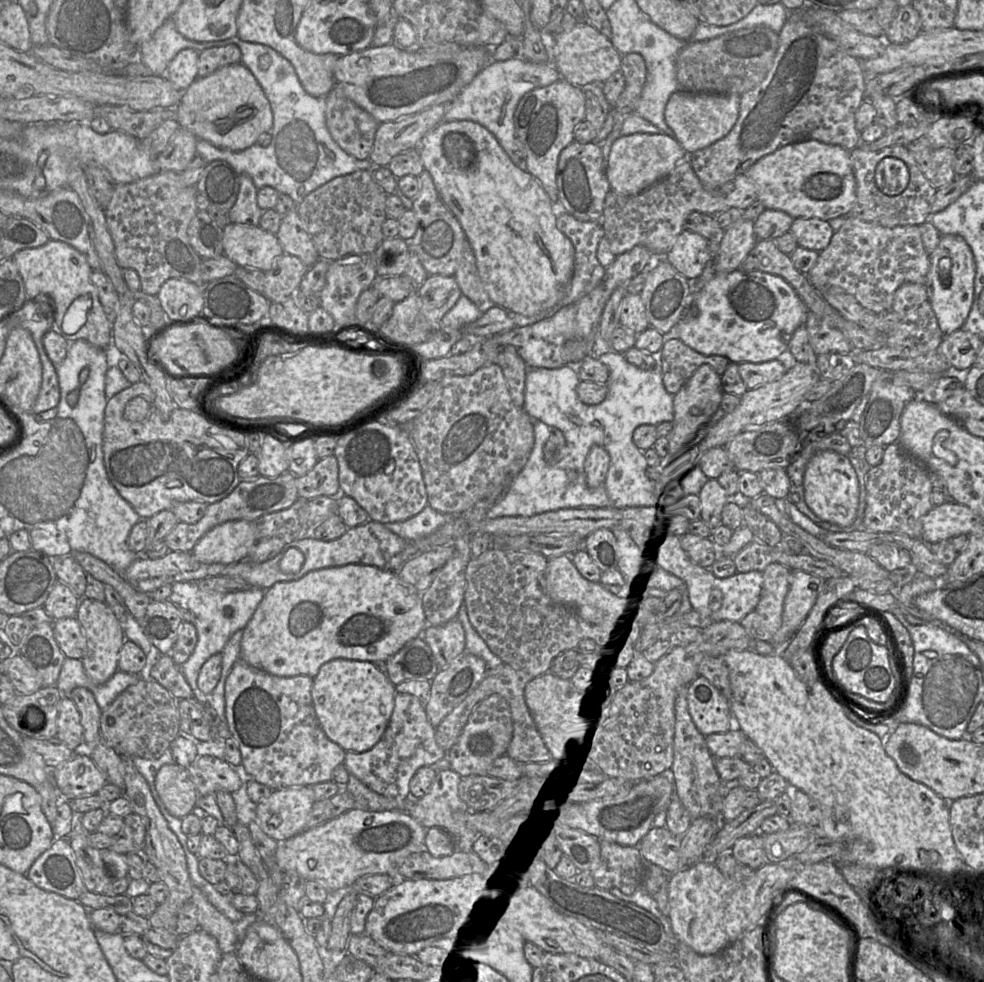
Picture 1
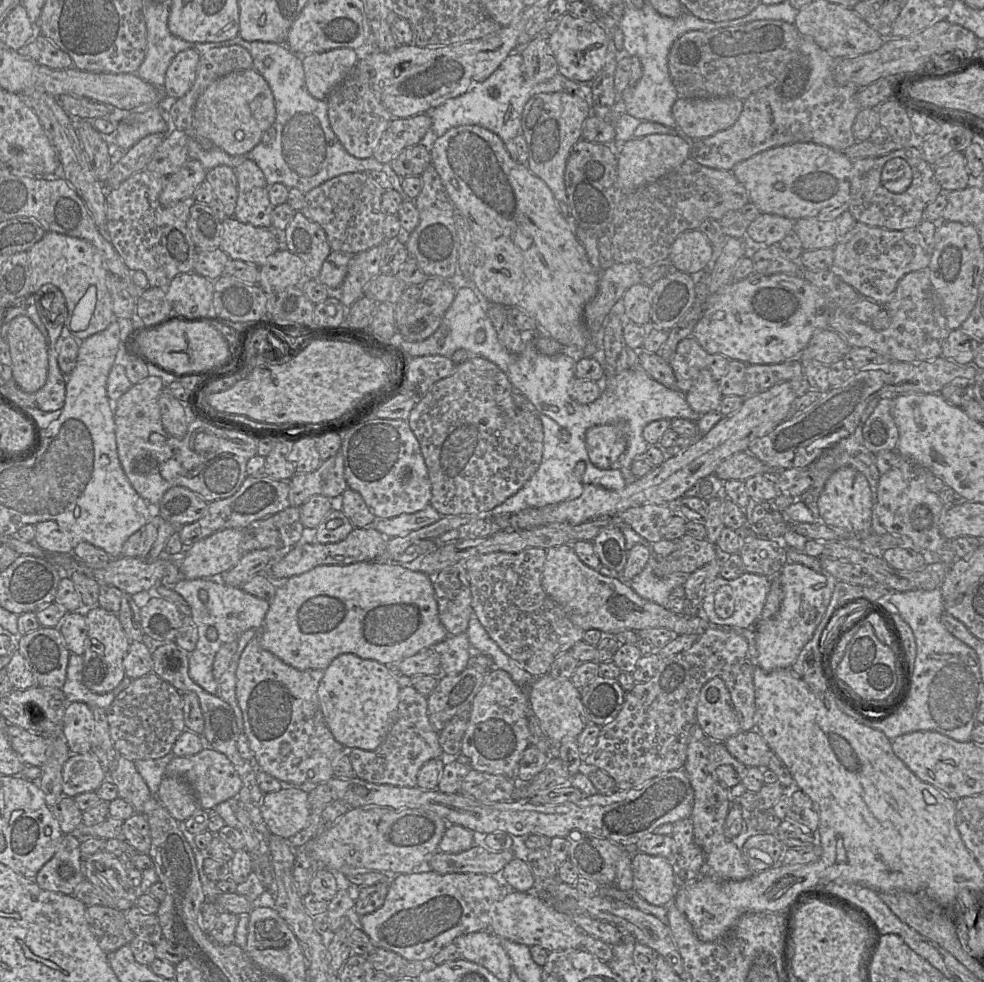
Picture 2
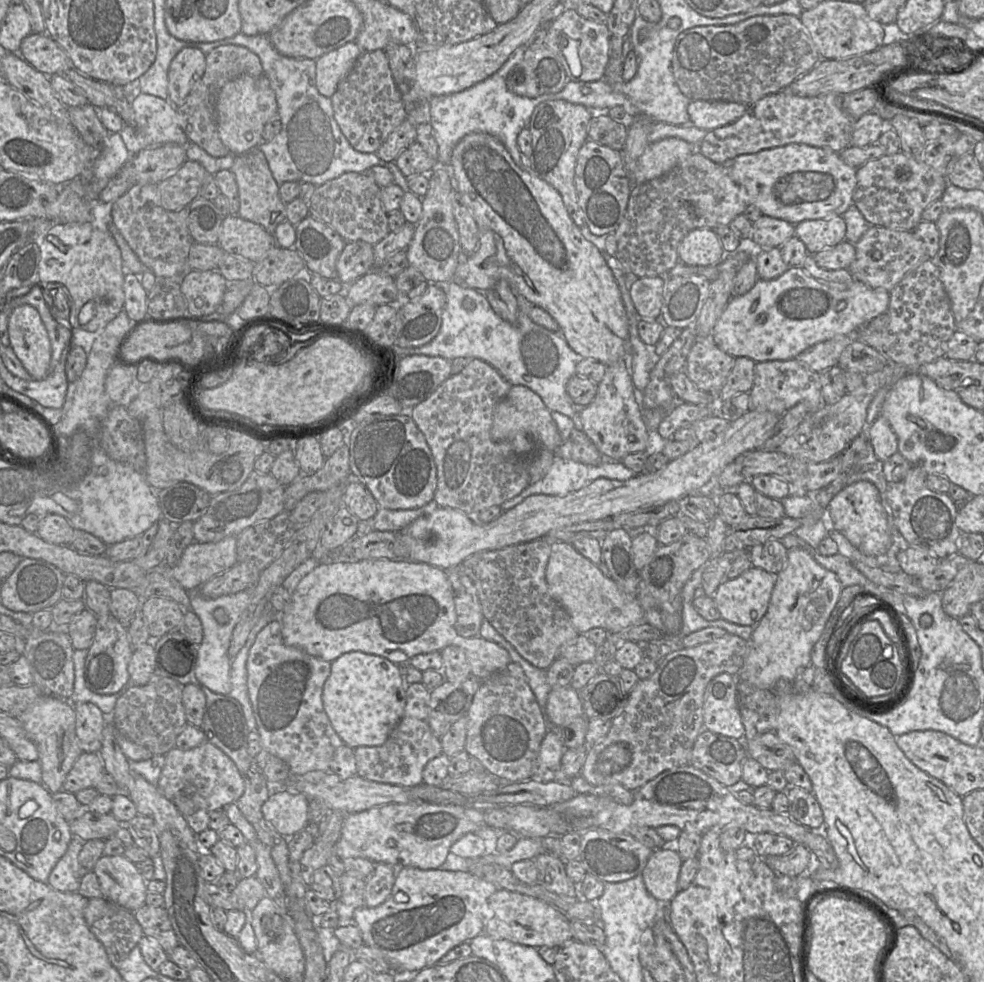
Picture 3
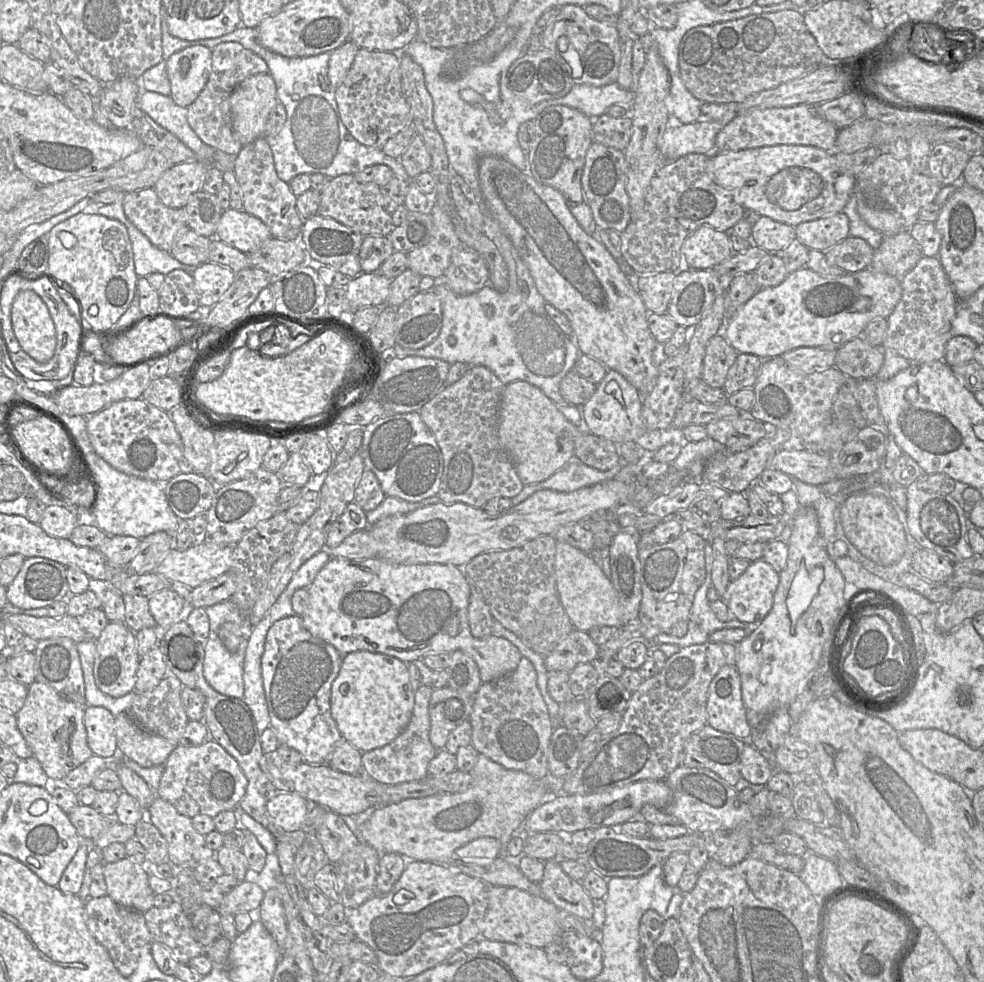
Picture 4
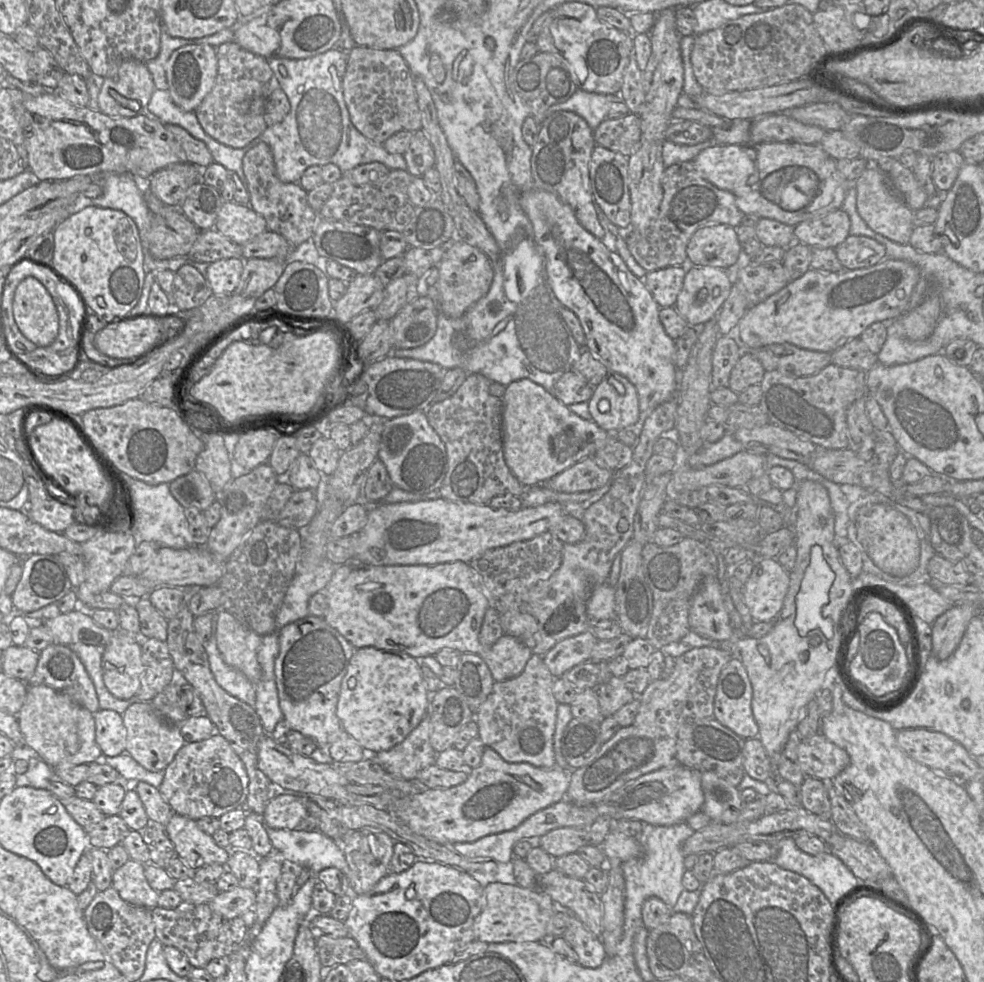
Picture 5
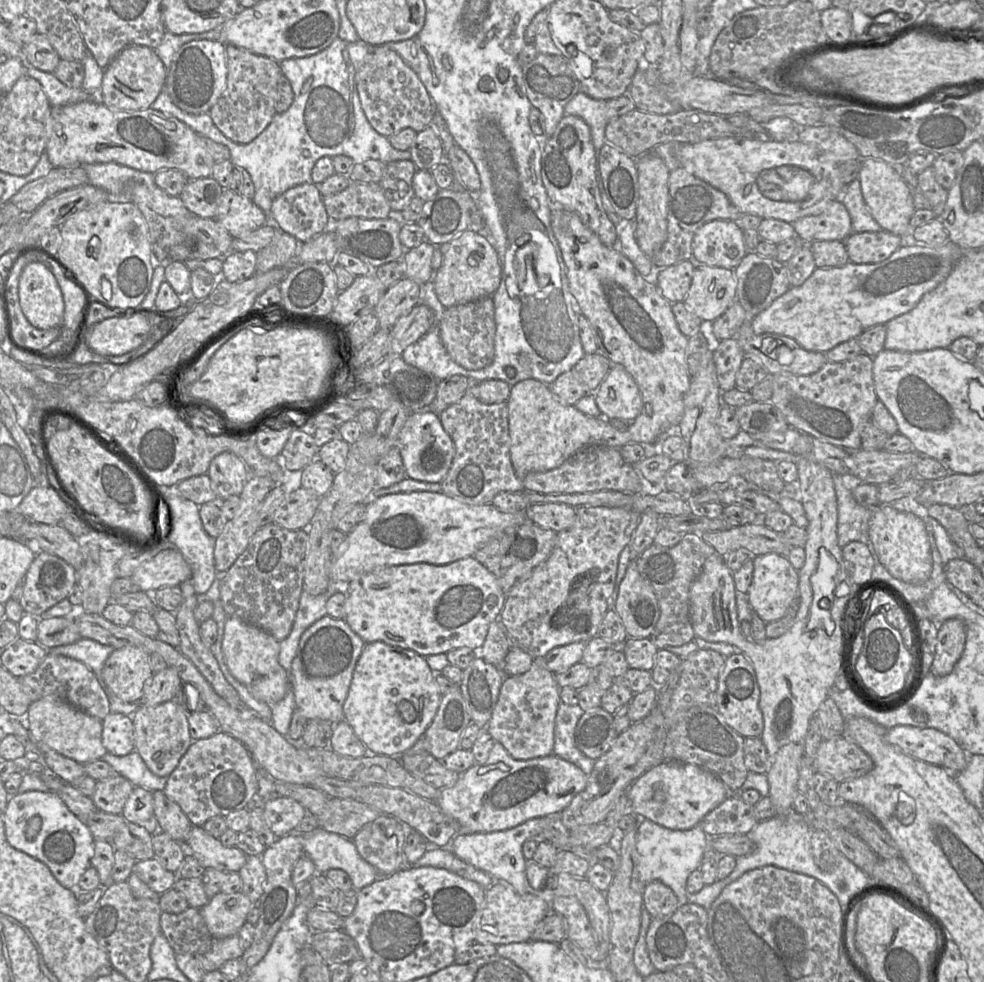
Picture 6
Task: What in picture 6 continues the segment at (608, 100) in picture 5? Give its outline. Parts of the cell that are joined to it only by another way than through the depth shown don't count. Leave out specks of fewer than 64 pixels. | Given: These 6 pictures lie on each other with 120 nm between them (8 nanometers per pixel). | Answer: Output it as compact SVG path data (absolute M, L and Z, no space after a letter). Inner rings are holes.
M581 91L564 107L565 115L578 116L587 123L596 154L606 143L607 110L608 105L606 100L593 99Z

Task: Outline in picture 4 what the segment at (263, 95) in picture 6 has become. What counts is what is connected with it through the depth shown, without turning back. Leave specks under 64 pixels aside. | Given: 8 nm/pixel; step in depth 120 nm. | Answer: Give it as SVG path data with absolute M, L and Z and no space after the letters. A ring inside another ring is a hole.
M238 42L220 43L212 49L208 81L196 100L186 108L188 124L203 143L226 154L238 155L243 145L235 137L232 129L230 96L246 78L268 72L269 68L266 62Z

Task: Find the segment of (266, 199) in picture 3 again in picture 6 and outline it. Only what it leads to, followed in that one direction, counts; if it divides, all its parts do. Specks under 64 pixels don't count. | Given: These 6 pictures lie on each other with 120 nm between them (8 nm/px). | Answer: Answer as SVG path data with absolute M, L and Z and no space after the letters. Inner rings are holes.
M304 183L295 186L274 199L270 220L282 232L306 243L329 229L331 220L318 186Z

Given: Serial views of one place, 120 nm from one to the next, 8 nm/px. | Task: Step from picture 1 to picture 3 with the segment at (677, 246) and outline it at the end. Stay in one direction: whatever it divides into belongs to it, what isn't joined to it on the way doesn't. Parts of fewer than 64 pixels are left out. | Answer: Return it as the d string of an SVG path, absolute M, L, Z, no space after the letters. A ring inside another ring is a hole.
M710 228L692 230L678 246L679 263L687 266L716 265L725 254L718 235Z

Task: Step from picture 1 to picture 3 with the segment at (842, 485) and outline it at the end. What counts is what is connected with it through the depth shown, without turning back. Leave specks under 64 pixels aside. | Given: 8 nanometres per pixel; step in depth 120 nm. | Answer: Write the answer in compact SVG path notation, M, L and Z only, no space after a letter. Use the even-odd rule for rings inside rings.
M859 481L845 487L830 501L826 509L833 528L863 554L879 556L891 547L887 515L879 491L871 482Z

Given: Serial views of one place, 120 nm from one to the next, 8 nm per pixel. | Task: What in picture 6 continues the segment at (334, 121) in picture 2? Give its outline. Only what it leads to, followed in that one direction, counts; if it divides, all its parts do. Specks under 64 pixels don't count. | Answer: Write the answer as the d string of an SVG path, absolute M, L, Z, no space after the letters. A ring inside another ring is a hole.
M385 46L372 48L356 73L356 88L361 107L370 125L387 138L405 128L420 132L429 127L436 108L414 70Z

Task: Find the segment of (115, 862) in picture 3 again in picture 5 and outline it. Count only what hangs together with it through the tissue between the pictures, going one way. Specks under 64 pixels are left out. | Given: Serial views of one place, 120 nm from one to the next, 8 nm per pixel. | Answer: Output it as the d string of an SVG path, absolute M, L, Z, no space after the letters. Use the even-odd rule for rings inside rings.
M129 859L123 866L113 871L112 887L127 903L153 909L158 906L159 892L146 880L144 865Z

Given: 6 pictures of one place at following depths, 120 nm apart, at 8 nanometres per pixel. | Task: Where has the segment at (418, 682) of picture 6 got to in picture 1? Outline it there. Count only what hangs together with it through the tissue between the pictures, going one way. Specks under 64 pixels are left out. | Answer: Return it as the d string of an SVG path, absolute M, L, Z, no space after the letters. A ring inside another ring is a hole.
M335 659L322 665L313 679L313 706L325 735L346 752L365 752L383 736L390 721L396 688L373 662Z

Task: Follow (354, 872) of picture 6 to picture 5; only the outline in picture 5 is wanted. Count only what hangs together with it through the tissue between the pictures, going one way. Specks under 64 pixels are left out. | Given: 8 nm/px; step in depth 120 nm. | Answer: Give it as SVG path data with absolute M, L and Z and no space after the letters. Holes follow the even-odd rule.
M266 826L266 832L275 850L281 853L284 860L294 867L308 868L314 875L323 869L334 867L348 876L348 864L340 843L327 837L320 831L306 832L299 830L273 829Z

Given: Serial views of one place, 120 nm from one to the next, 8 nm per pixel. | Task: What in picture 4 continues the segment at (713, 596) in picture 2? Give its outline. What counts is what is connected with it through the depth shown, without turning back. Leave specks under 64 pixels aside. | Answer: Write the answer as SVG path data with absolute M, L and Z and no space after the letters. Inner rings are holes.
M760 559L751 562L745 572L732 580L722 600L727 604L734 618L746 624L760 624L772 608L774 594L779 584L779 573Z

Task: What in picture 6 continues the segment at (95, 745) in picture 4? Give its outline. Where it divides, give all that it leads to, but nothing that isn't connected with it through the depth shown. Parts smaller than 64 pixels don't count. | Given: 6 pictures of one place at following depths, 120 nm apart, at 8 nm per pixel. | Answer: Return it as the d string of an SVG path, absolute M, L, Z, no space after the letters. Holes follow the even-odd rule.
M109 713L102 720L102 744L107 753L115 756L125 756L134 751L132 717L121 713Z

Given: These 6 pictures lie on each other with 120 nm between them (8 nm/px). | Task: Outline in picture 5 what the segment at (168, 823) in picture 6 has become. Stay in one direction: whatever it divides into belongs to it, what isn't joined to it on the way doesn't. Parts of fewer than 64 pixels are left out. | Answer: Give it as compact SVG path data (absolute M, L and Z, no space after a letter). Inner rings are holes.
M133 782L130 786L135 789L141 799L149 822L164 828L175 812L158 788L146 782Z

